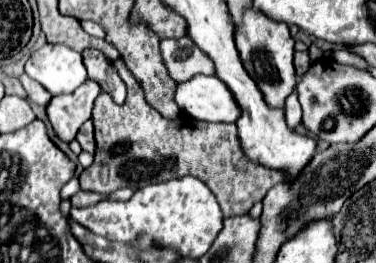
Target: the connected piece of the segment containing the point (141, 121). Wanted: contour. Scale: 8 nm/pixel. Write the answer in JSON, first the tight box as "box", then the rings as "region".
{"box":[78,60,286,218],"region":[[[116,60],[112,64],[124,80],[128,96],[126,102],[118,106],[108,93],[101,92],[94,102],[92,122],[96,152],[92,166],[78,178],[82,190],[108,196],[126,186],[136,190],[154,182],[194,176],[214,192],[224,218],[232,218],[248,214],[254,202],[260,202],[272,186],[286,180],[286,172],[250,164],[250,160],[242,156],[235,123],[200,122],[190,116],[180,116],[178,120],[164,118],[144,100],[142,88],[134,76],[124,70],[124,62]]]}

